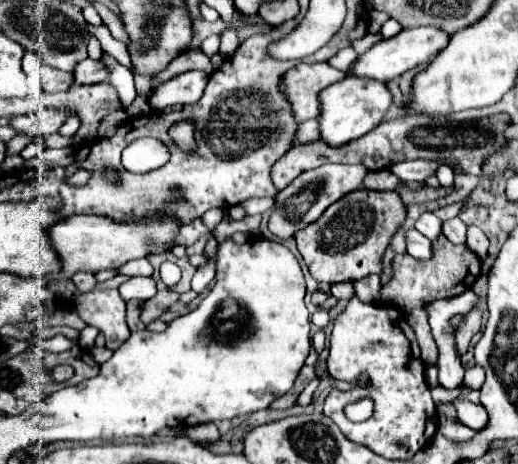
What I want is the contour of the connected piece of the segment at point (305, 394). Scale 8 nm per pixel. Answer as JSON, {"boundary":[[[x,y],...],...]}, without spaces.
{"boundary":[[[315,378],[314,380],[310,381],[306,388],[302,391],[300,396],[296,400],[296,404],[300,406],[307,406],[311,403],[312,395],[317,389],[317,386],[319,385],[320,380],[318,378]]]}

